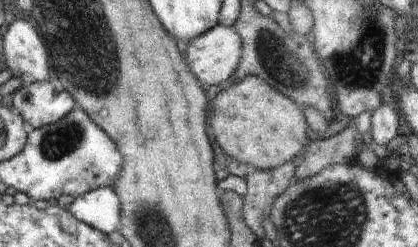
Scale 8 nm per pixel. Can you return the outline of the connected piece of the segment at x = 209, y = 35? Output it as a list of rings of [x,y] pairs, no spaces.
[[[223,24],[213,26],[182,48],[191,74],[201,85],[225,82],[241,60],[241,38],[232,27]]]

